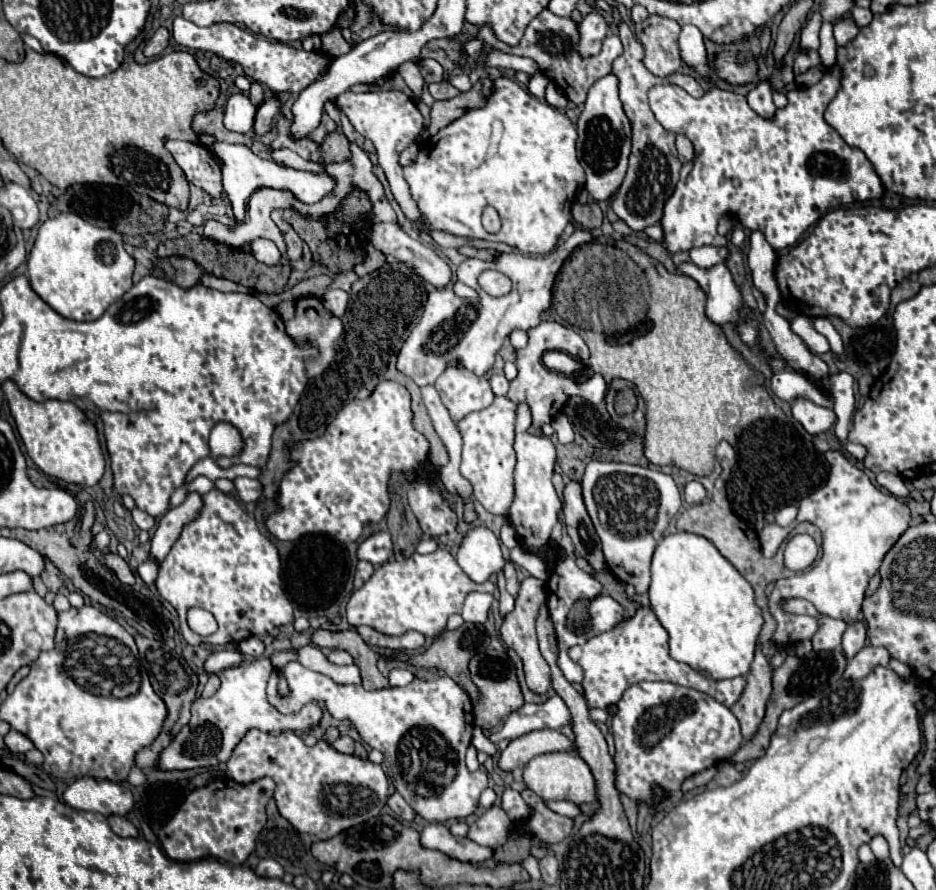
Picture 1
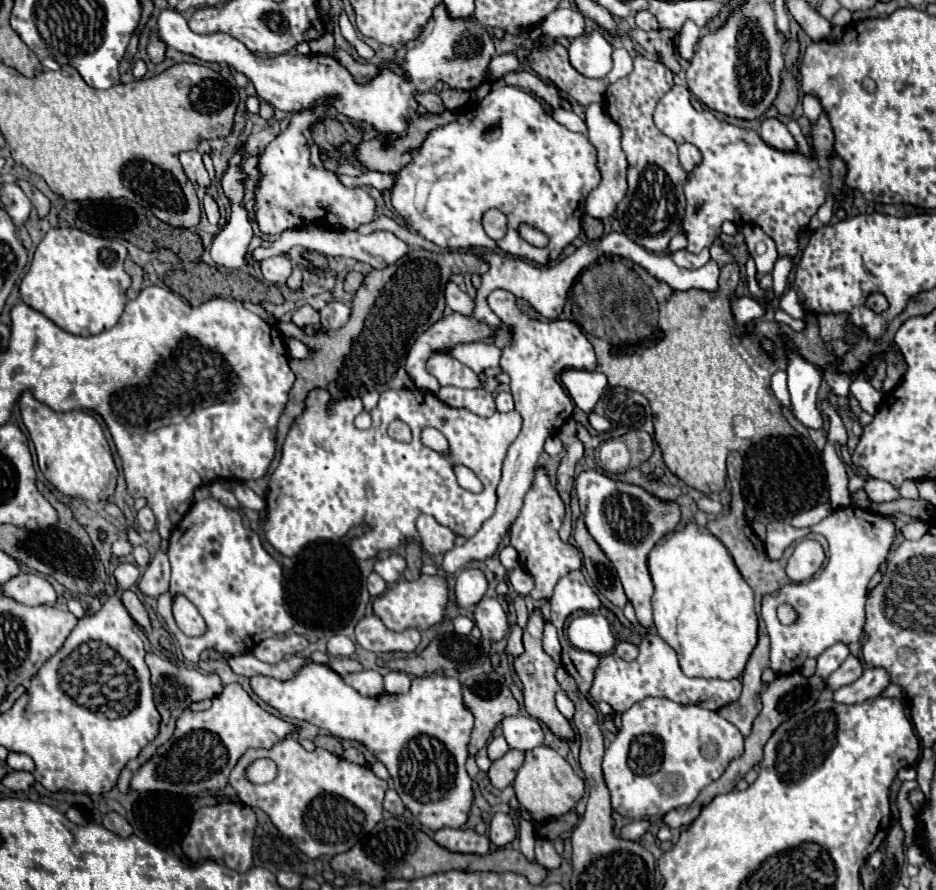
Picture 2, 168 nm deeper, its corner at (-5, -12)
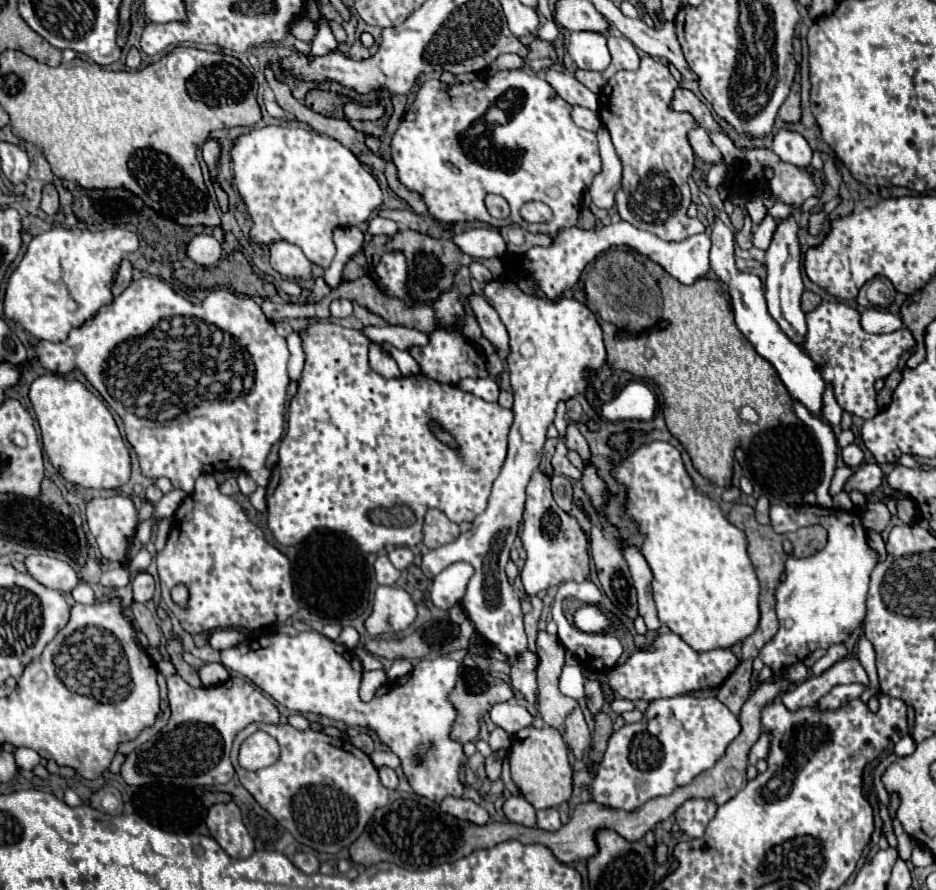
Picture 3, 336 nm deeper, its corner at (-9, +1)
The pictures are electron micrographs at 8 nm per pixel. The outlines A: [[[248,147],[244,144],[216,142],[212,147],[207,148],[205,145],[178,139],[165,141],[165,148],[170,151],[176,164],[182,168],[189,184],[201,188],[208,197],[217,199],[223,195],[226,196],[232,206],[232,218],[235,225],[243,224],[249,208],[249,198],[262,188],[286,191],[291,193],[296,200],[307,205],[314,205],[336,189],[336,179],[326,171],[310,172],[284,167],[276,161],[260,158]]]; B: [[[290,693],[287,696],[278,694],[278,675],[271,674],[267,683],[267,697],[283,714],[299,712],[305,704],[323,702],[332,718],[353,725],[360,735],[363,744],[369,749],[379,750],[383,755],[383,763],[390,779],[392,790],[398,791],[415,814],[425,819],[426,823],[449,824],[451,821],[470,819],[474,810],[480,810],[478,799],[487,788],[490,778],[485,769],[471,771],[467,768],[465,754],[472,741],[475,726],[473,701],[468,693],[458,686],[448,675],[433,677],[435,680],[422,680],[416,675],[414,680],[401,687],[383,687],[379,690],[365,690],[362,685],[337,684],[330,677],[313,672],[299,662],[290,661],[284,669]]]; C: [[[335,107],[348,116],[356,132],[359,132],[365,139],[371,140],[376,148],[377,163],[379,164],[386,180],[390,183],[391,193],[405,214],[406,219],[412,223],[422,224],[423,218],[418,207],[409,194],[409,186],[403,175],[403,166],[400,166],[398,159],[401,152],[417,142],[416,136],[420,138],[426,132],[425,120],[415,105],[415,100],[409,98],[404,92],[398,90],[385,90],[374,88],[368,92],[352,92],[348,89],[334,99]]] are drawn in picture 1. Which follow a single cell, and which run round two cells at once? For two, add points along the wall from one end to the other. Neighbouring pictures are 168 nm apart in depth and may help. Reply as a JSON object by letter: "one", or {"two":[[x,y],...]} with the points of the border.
{"A":{"two":[[210,148],[210,152],[220,166],[221,188],[224,194]]},"B":"one","C":"one"}

